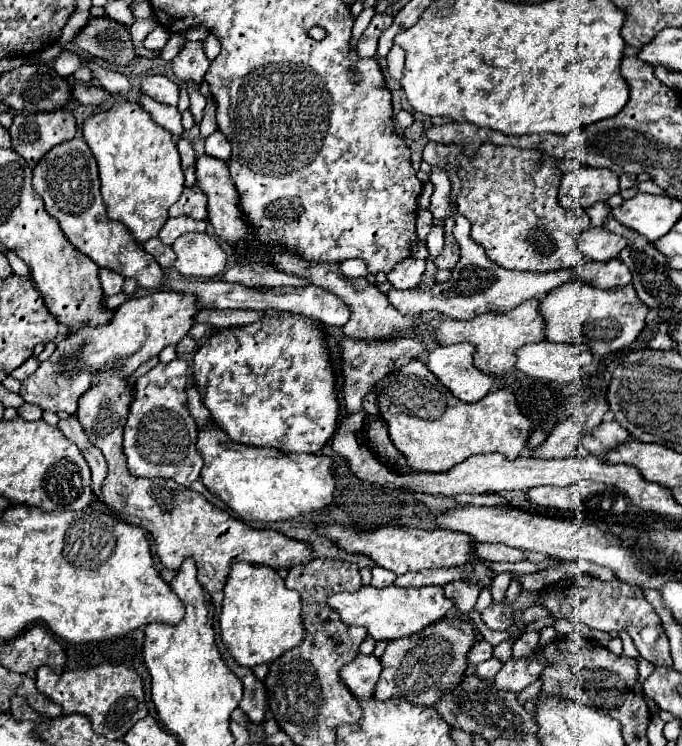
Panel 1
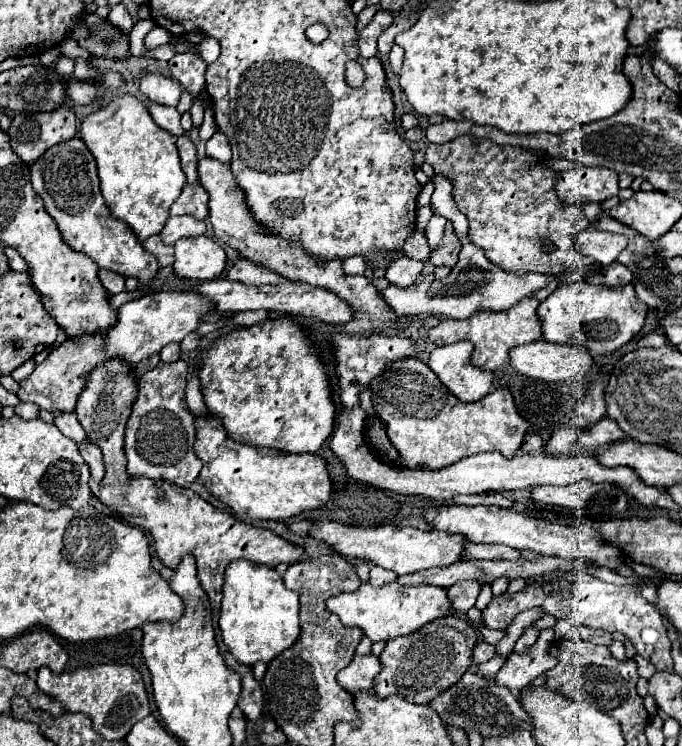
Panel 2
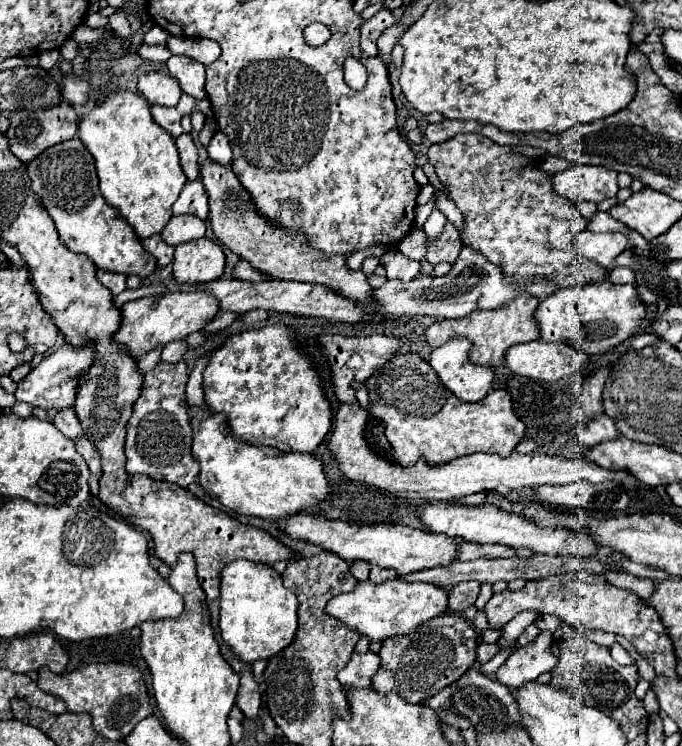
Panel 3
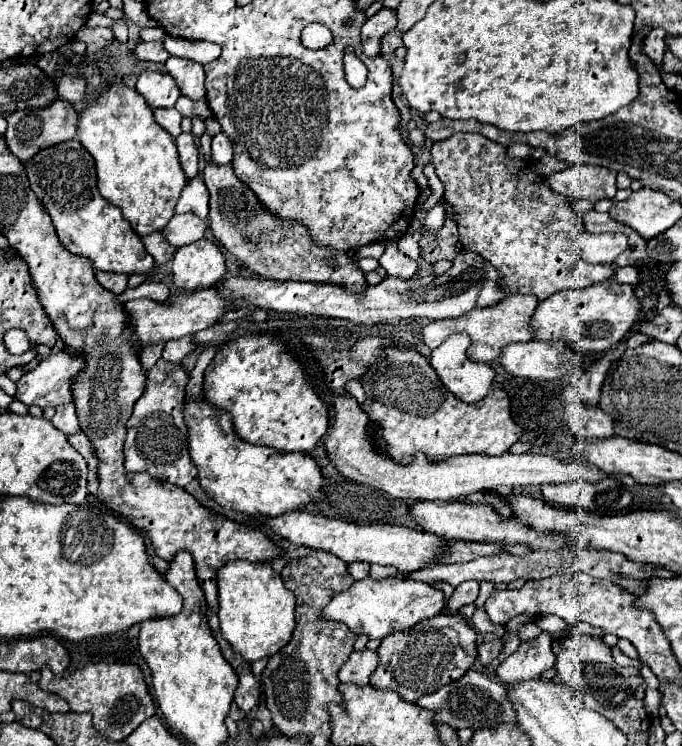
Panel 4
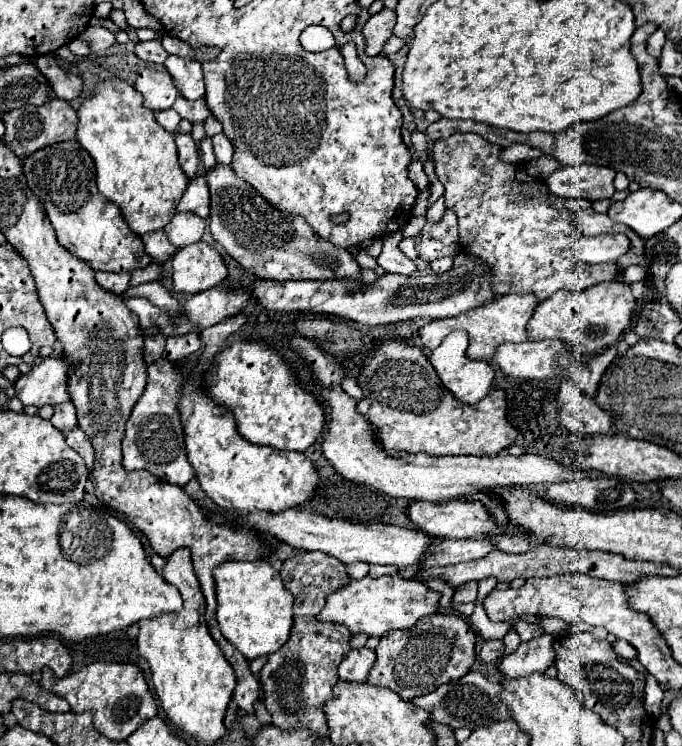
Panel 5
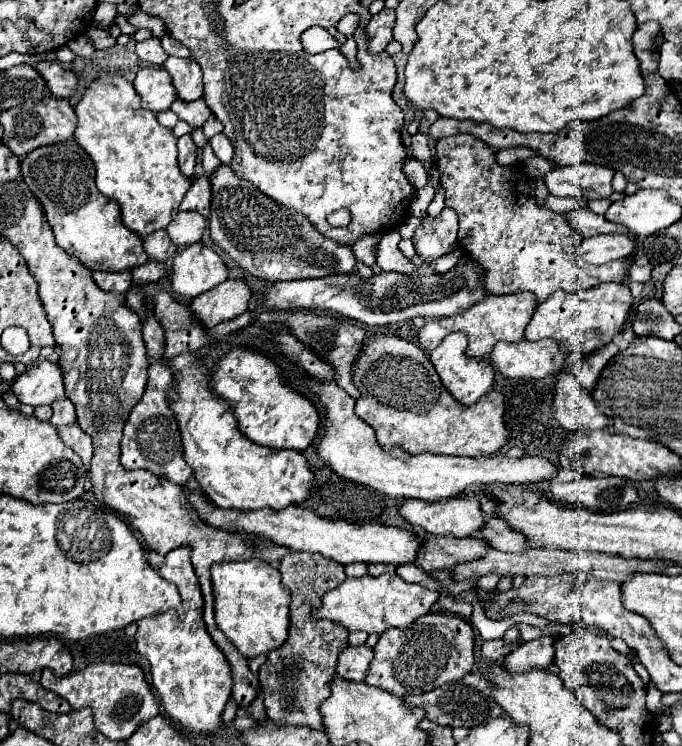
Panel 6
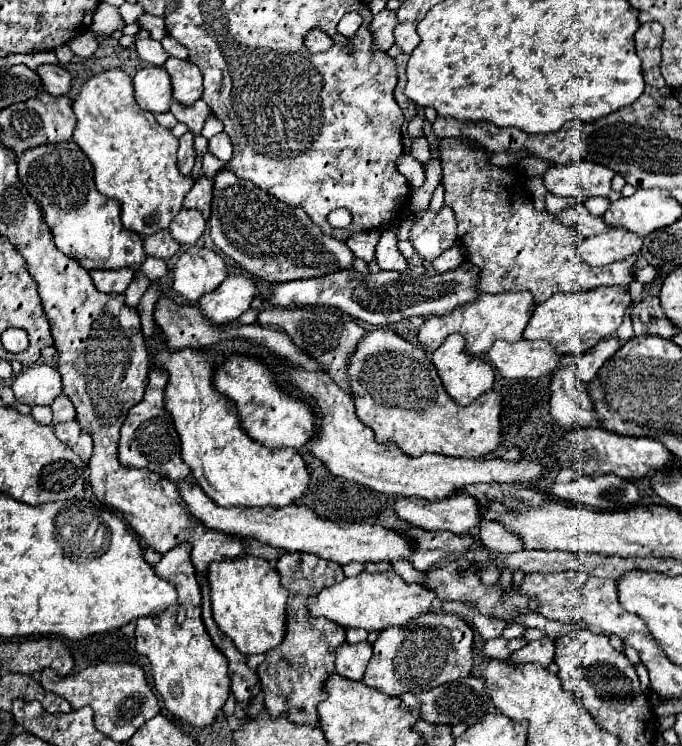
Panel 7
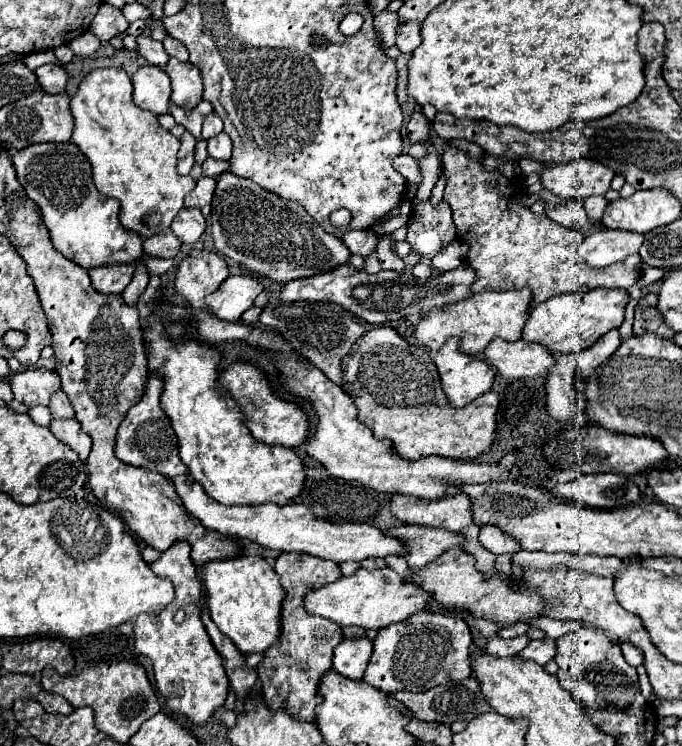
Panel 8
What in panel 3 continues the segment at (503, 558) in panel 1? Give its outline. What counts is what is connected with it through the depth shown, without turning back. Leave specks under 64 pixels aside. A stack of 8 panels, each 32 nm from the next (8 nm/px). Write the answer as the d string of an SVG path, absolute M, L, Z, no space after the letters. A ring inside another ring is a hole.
M462 542L462 552L458 552L458 560L476 560L476 558L510 558L516 556L514 548L506 548L502 544L474 544Z

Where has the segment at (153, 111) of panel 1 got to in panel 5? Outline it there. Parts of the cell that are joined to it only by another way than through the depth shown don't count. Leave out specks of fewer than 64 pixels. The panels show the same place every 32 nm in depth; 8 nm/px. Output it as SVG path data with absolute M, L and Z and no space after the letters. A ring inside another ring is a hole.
M170 108L170 110L158 110L158 112L154 112L156 114L156 120L158 120L158 124L160 126L164 126L168 132L172 132L174 136L176 136L176 130L178 130L178 124L180 124L180 114L174 110L174 108Z

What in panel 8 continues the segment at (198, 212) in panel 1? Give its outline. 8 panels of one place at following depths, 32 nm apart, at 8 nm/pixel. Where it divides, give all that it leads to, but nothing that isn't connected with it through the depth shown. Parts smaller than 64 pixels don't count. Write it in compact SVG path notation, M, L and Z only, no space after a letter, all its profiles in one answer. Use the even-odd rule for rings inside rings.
M202 176L202 178L196 182L194 190L184 198L184 206L186 206L186 208L198 208L198 210L208 218L208 216L210 216L210 204L212 204L214 184L216 184L214 178Z

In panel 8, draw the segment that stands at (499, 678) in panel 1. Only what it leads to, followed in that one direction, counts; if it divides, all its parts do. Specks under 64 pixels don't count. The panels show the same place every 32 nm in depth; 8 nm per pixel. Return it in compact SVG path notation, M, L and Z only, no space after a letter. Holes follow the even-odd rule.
M542 638L542 640L532 640L522 652L518 652L518 658L546 666L554 658L554 654L556 654L556 642L552 638Z

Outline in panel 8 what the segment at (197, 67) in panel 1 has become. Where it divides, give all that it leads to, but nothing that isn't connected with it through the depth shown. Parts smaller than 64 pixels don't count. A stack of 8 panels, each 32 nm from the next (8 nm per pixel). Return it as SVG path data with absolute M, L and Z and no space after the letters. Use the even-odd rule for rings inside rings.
M170 58L166 72L172 80L172 102L190 110L202 100L202 76L190 62Z

